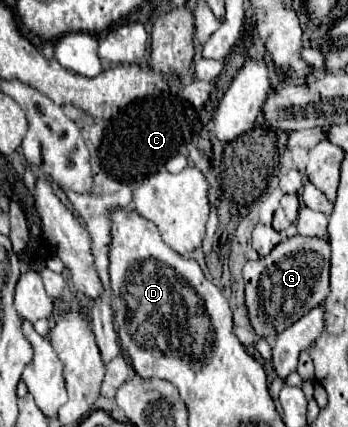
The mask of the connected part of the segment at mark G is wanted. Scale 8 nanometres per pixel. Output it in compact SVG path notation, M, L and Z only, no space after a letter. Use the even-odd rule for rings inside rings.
M293 236L277 244L267 256L249 260L243 268L245 304L249 322L259 338L281 334L293 322L303 318L311 308L329 294L329 242L327 238Z

